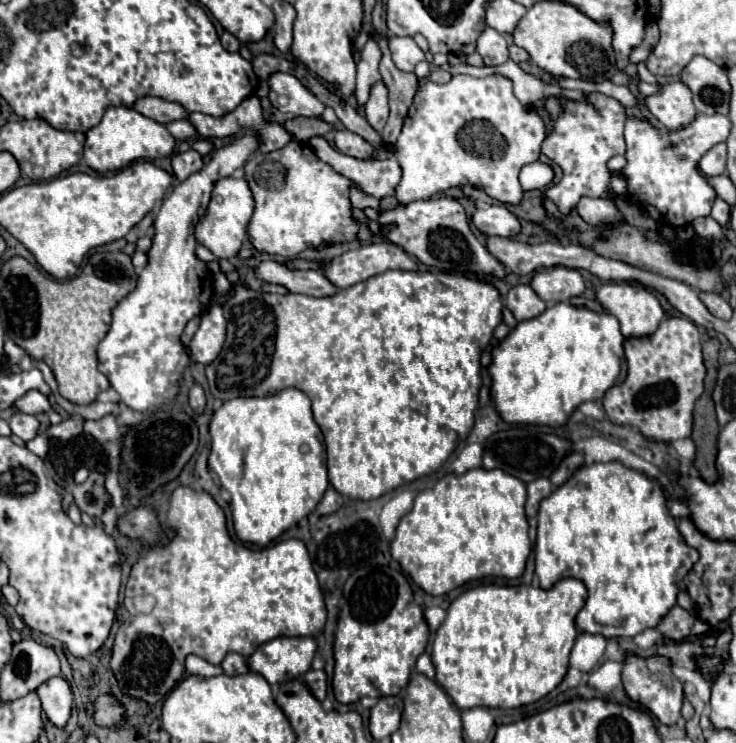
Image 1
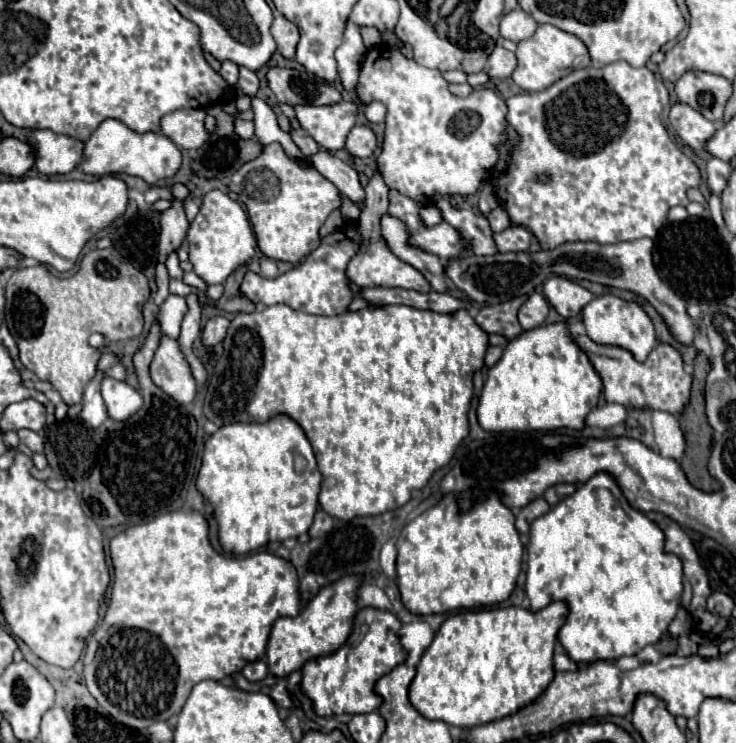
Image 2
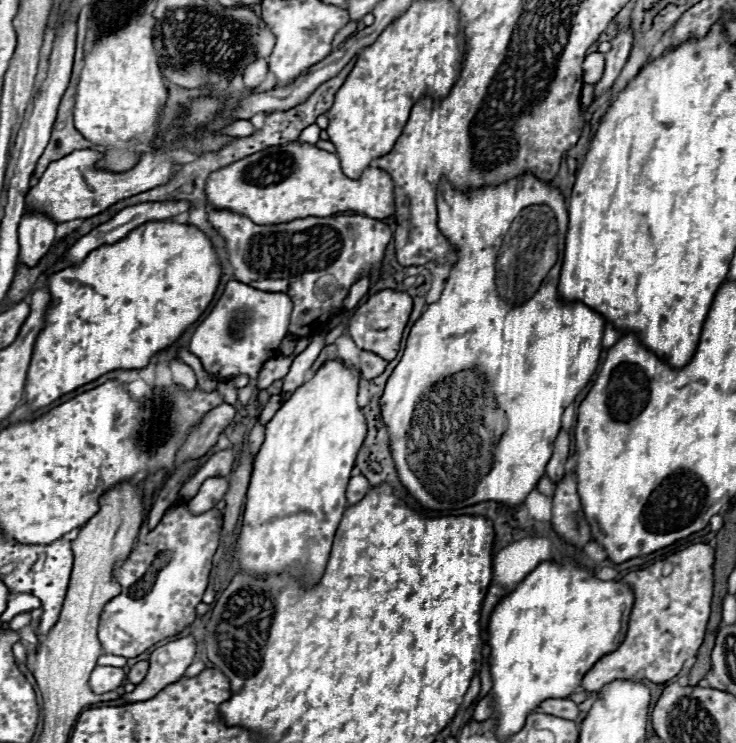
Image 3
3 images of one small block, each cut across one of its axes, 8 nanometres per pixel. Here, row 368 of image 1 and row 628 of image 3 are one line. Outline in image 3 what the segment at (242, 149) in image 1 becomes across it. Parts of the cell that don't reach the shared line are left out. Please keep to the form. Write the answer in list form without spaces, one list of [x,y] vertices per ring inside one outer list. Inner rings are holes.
[[[184,504],[174,506],[172,510],[168,510],[164,514],[164,518],[160,520],[160,524],[146,534],[144,540],[138,540],[134,544],[132,554],[116,568],[116,580],[122,584],[122,594],[116,596],[114,600],[110,600],[104,606],[104,612],[100,616],[100,642],[106,654],[114,654],[114,656],[124,656],[124,658],[134,658],[138,654],[142,654],[144,650],[148,650],[152,644],[156,644],[162,638],[180,634],[186,626],[190,626],[196,620],[196,606],[202,602],[202,594],[206,590],[208,584],[208,574],[210,574],[210,566],[212,566],[212,556],[218,548],[218,538],[220,538],[220,528],[222,528],[222,512],[212,508],[204,514],[190,514],[188,508]],[[168,550],[170,552],[170,560],[168,560],[168,580],[160,580],[156,576],[156,580],[142,580],[150,566],[152,560],[156,558],[156,554]]]

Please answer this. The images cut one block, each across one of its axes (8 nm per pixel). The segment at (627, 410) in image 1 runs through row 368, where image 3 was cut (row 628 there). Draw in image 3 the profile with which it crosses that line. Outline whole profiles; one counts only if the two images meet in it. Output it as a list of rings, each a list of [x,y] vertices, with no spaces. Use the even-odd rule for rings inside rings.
[[[694,544],[644,570],[626,574],[622,582],[634,592],[634,608],[626,638],[618,650],[602,656],[590,668],[580,688],[598,692],[612,680],[646,678],[654,684],[666,684],[672,680],[702,644],[710,616],[712,566],[714,550],[708,544]]]

